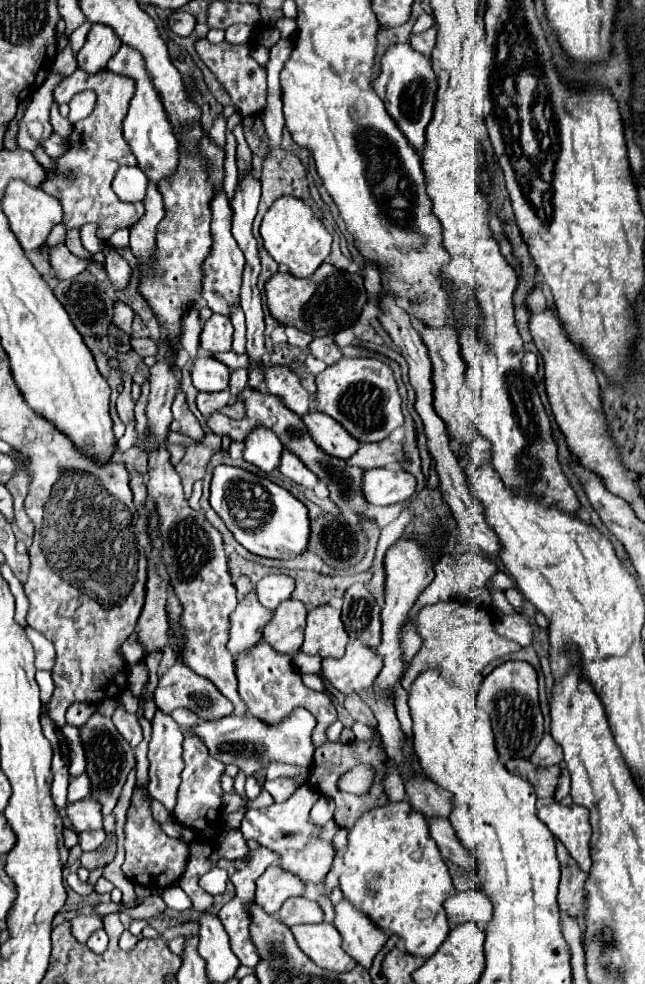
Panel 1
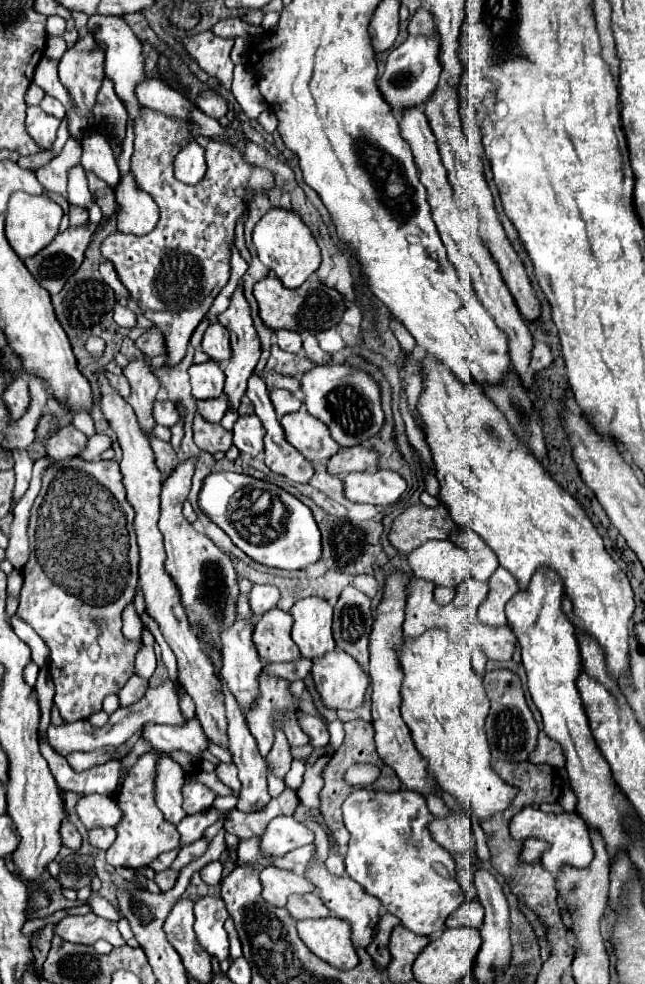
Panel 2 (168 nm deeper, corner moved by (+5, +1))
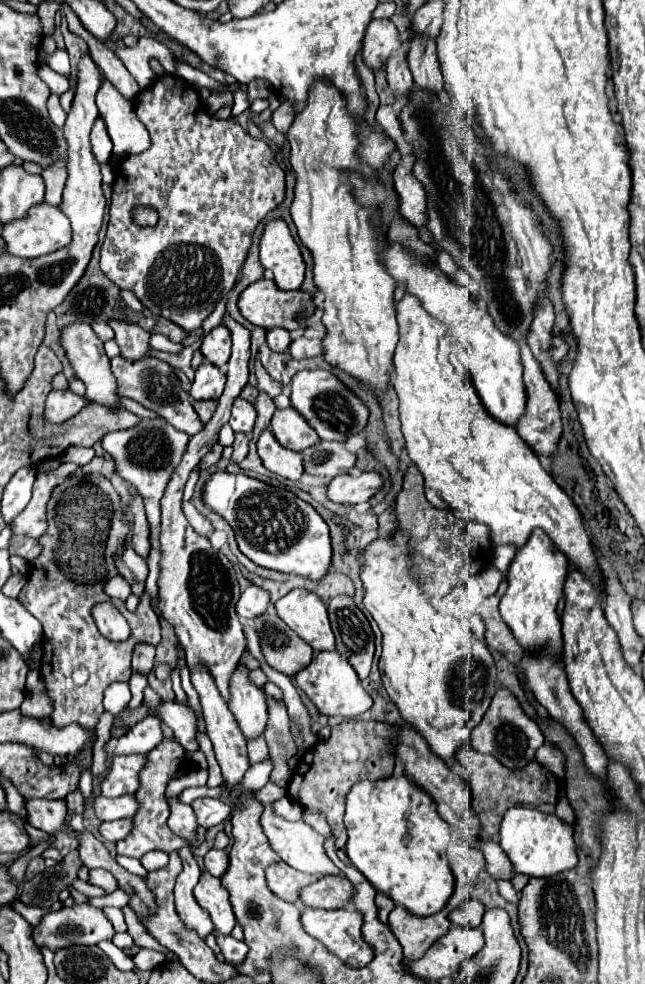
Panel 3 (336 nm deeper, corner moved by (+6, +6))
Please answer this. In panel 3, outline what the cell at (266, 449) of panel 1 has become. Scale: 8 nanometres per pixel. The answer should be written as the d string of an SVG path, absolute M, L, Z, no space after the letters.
M238 398L232 406L232 416L230 416L230 426L234 432L242 432L242 434L252 434L256 422L256 408L254 404Z

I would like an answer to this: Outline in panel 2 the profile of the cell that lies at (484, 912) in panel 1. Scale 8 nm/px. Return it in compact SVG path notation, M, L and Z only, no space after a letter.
M473 899L465 901L451 917L447 919L447 927L479 927L483 923L483 905Z

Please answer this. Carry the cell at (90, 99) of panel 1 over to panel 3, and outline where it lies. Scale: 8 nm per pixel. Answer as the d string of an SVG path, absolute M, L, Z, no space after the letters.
M56 160L54 164L46 166L42 170L42 178L46 182L46 202L52 202L56 206L62 204L62 190L66 184L66 166L62 160Z

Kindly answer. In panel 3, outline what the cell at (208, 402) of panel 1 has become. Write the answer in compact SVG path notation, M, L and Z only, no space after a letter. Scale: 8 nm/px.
M194 400L192 402L194 404L194 410L198 412L198 416L200 416L200 420L206 424L210 418L212 418L212 414L214 414L214 408L216 408L216 400Z

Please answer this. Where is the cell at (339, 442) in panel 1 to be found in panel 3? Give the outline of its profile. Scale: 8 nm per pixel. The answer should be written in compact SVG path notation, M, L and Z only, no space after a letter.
M296 408L276 410L270 422L270 430L284 448L296 452L302 452L320 442L314 428L304 420L304 416L298 416Z

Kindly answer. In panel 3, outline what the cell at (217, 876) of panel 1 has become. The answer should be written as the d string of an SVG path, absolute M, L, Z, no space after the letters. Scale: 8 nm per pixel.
M212 848L206 856L204 856L204 870L210 872L212 876L222 876L228 868L228 854L224 850L216 850Z

